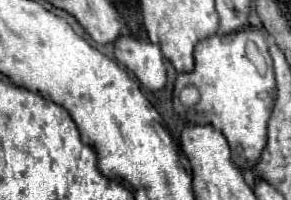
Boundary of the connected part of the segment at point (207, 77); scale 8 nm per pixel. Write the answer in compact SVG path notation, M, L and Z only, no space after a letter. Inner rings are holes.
M247 24L245 28L229 34L217 34L217 36L207 36L195 46L195 68L193 72L183 72L175 80L175 90L173 90L173 106L175 112L185 118L189 124L211 124L217 130L221 130L231 146L233 152L233 162L239 168L251 168L259 160L259 152L263 150L263 144L267 142L267 120L271 116L273 100L275 100L275 78L273 78L273 62L267 50L265 34ZM185 86L199 86L199 102L191 108L183 106L179 100L179 92Z

